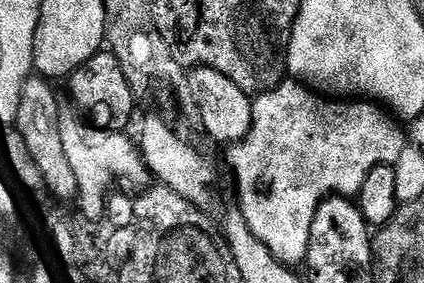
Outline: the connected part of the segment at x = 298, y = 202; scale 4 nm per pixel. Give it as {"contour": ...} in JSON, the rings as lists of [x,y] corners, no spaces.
{"contour":[[[285,80],[276,87],[275,90],[267,90],[264,94],[255,95],[252,103],[253,120],[252,128],[247,137],[231,147],[228,154],[228,162],[232,165],[232,170],[236,173],[236,186],[240,189],[240,206],[238,212],[246,220],[248,227],[276,259],[285,264],[303,263],[308,257],[308,246],[312,243],[312,225],[316,219],[316,213],[320,203],[333,196],[356,196],[359,195],[366,178],[370,172],[374,172],[376,166],[390,166],[402,156],[406,149],[406,134],[400,131],[401,123],[387,109],[373,104],[368,100],[333,100],[328,96],[321,96],[315,90],[309,90],[303,82],[295,80]]]}

